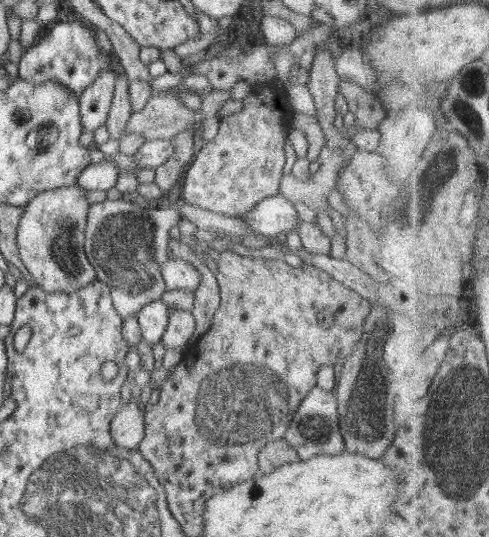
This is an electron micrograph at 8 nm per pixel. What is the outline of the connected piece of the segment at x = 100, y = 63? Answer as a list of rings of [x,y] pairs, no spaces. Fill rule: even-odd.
[[[79,21],[50,25],[49,31],[21,56],[18,77],[31,83],[55,80],[79,97],[91,82],[95,82],[95,76],[111,65],[111,58],[101,53],[101,47],[97,45],[95,36]]]

